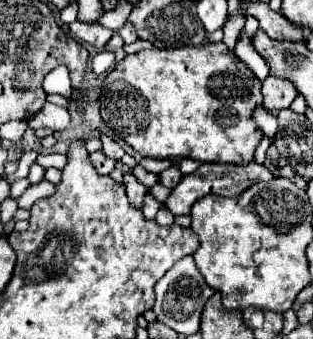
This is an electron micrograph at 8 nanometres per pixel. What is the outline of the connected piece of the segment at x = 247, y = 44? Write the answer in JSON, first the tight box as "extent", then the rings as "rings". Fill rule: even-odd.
{"extent":[235,17,269,81],"rings":[[[247,17],[245,27],[239,33],[239,39],[237,39],[237,45],[235,45],[235,55],[241,61],[245,61],[245,65],[249,65],[249,69],[253,69],[257,73],[259,81],[263,81],[269,75],[269,65],[263,61],[263,57],[253,47],[251,39],[257,33],[257,29],[259,29],[259,25],[253,21],[253,17]]]}

